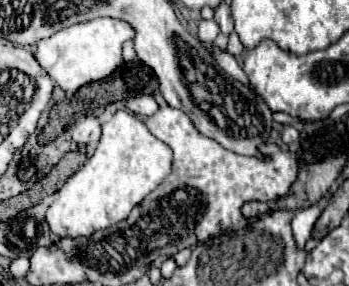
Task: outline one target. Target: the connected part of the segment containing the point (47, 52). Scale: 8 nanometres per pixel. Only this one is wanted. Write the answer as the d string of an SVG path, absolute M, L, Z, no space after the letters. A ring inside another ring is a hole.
M95 18L91 22L67 26L47 38L41 38L33 46L33 56L43 70L67 92L75 94L81 86L89 82L97 82L115 72L119 64L123 64L121 46L125 40L133 38L133 28L123 20L115 18Z

